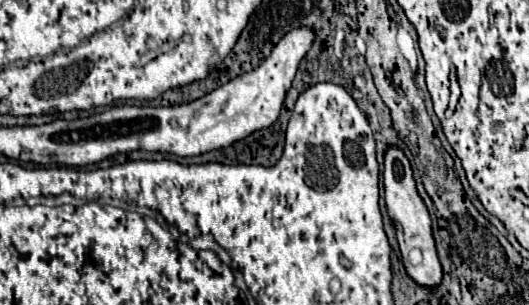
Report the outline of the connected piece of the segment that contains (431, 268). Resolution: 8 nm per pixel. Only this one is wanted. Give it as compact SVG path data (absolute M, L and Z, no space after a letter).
M390 147L384 157L384 187L386 187L384 199L386 199L388 215L392 217L392 223L396 227L402 263L406 267L408 277L420 287L436 289L442 281L442 265L440 265L434 235L432 235L432 219L430 219L430 213L428 213L424 201L420 199L420 195L416 191L410 163L408 163L406 155L396 147Z

